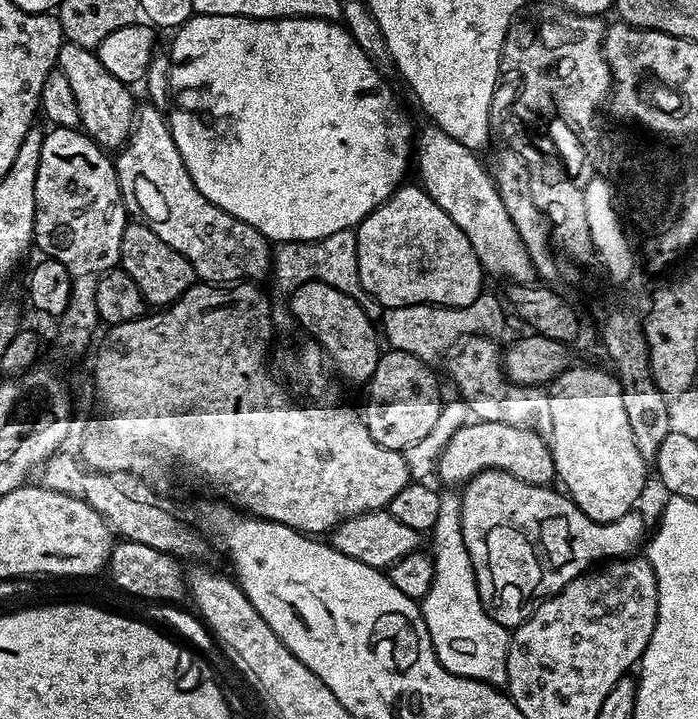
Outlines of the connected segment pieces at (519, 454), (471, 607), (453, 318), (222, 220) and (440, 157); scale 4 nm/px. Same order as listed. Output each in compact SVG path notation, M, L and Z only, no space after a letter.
M469 422L458 430L458 434L454 434L454 438L450 438L446 450L442 450L438 476L448 483L445 485L463 486L478 473L497 468L514 474L514 478L522 478L522 482L551 485L557 479L556 467L549 441L545 437L543 440L540 434L534 428L510 426L502 422Z
M456 490L440 492L438 522L430 533L434 582L422 601L426 630L430 634L430 642L434 646L438 662L447 672L471 680L485 680L493 686L504 686L508 682L510 632L494 622L494 618L490 618L480 601L474 566L462 538L460 498L461 493Z
M481 294L465 308L411 304L401 308L387 309L383 313L382 333L388 340L388 348L397 352L414 354L419 360L425 362L433 362L432 360L438 359L439 356L447 357L465 338L471 338L477 334L483 334L489 338L499 337L499 332L504 328L505 305L502 300L502 305L500 305L498 297L488 295Z
M144 102L135 109L134 119L131 121L131 131L126 143L115 153L114 163L116 176L120 180L120 191L125 197L136 199L143 219L149 228L162 238L178 254L182 254L194 266L197 277L203 283L213 286L231 286L240 281L256 282L263 272L270 268L270 242L261 232L254 230L246 222L226 214L214 202L210 202L196 189L178 150L174 146L172 131L168 129L165 113L155 105Z
M426 124L420 132L417 131L414 140L414 162L418 164L419 183L432 201L450 216L450 220L464 234L474 248L475 256L481 268L487 275L506 278L511 283L531 283L535 279L534 266L529 258L529 253L516 230L502 198L500 198L495 179L491 173L486 172L475 149L463 146L457 139L452 139L444 130L433 124Z

